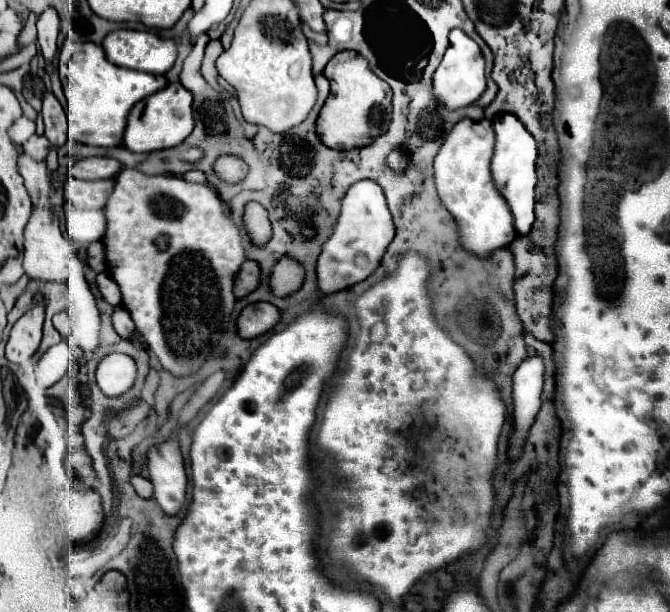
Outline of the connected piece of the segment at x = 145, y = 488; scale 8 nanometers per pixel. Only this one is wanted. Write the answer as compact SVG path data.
M132 476L130 482L132 482L132 486L134 486L138 496L142 496L142 498L150 498L152 496L152 484L150 484L150 480L146 480L142 476Z

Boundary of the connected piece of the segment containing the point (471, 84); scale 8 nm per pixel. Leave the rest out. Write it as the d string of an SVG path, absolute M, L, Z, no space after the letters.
M462 30L450 32L450 46L442 58L442 64L436 68L432 76L432 98L440 102L446 110L458 110L468 104L474 104L482 92L486 90L486 76L484 76L484 56L478 44L468 38Z

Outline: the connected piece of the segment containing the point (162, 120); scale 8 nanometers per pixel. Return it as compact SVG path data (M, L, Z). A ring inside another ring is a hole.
M168 84L164 90L140 100L128 114L126 132L124 132L124 146L132 152L156 152L166 150L182 144L186 136L192 132L192 94L180 84Z

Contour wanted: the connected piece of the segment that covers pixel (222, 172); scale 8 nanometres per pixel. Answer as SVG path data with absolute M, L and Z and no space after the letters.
M224 154L224 156L218 156L216 162L214 162L214 174L226 182L226 184L238 184L246 178L248 174L248 164L238 158L238 156L232 156L232 154Z

